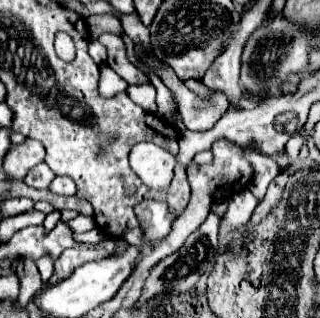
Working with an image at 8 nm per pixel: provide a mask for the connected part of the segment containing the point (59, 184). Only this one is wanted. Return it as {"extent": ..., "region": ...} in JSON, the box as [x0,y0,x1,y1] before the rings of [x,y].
{"extent":[49,176,76,195],"region":[[[56,176],[50,184],[52,185],[52,189],[50,189],[49,186],[49,190],[58,195],[75,195],[76,193],[72,193],[72,191],[66,191],[66,181],[68,181],[68,185],[74,185],[74,187],[76,187],[75,183],[72,183],[73,180],[70,177]]]}

